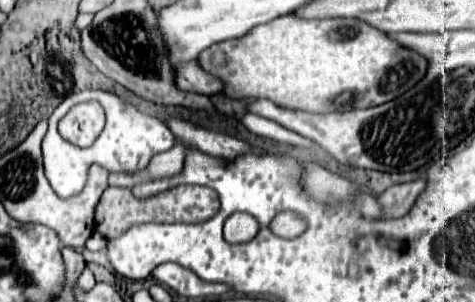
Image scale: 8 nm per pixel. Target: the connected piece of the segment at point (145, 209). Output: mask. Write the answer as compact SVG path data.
M180 185L166 193L152 197L148 201L136 199L128 189L108 187L102 193L102 197L94 209L94 217L96 217L96 231L100 231L108 239L112 239L112 237L126 233L132 225L140 225L140 223L202 223L202 221L208 221L212 215L216 215L218 209L220 209L218 195L216 195L216 191L212 191L208 187Z

